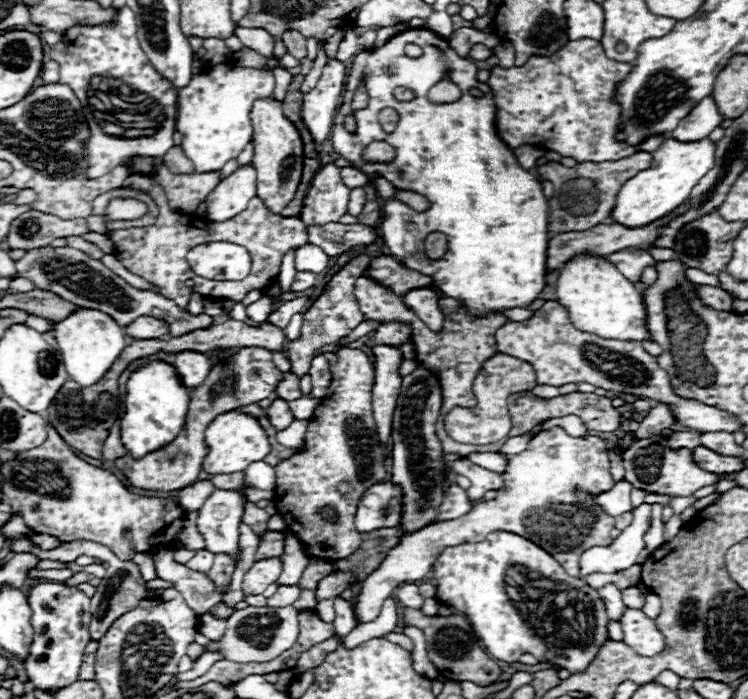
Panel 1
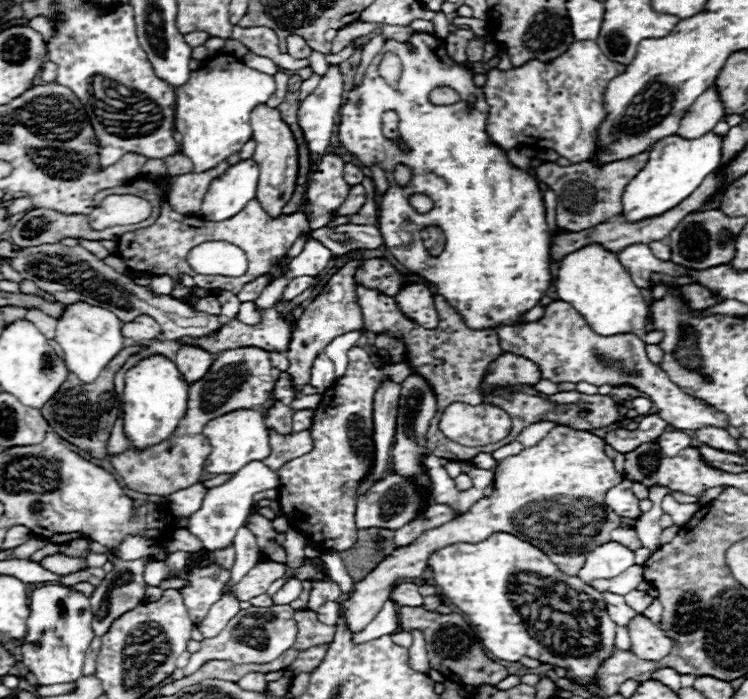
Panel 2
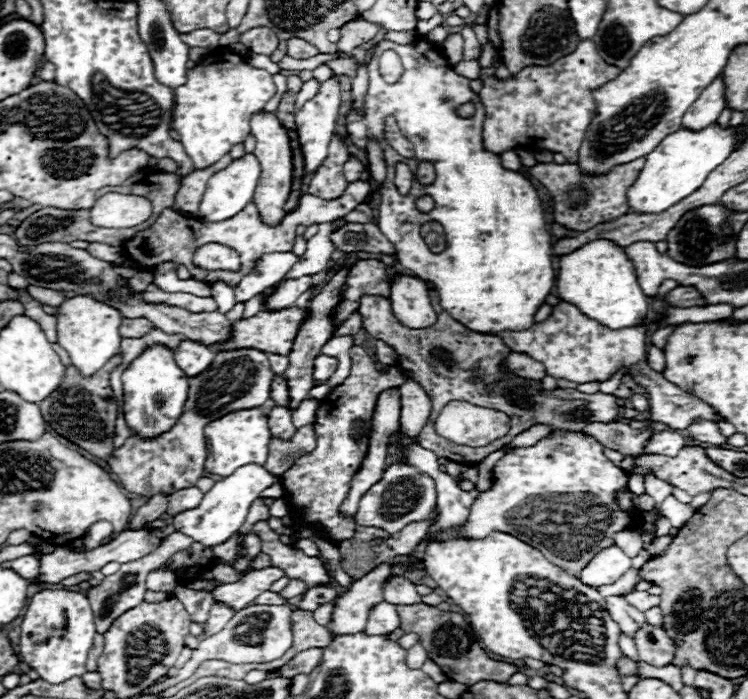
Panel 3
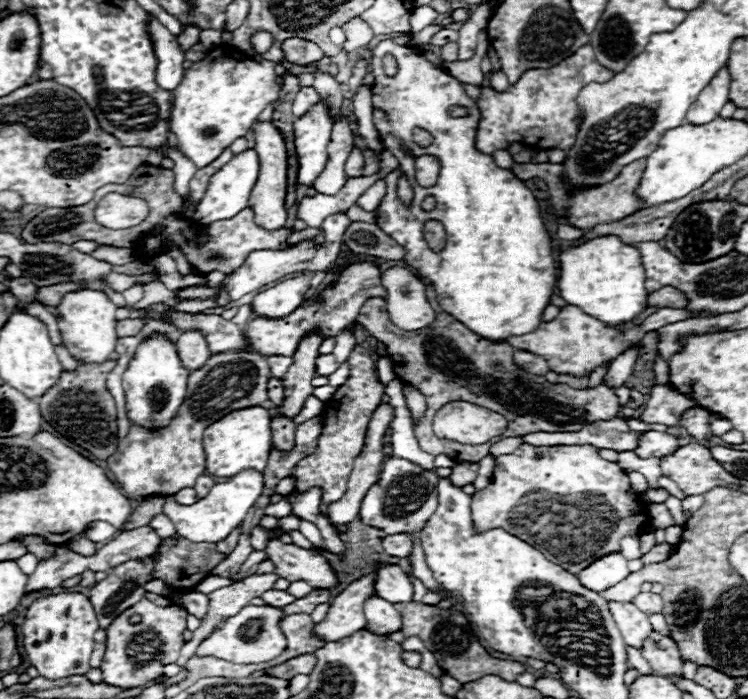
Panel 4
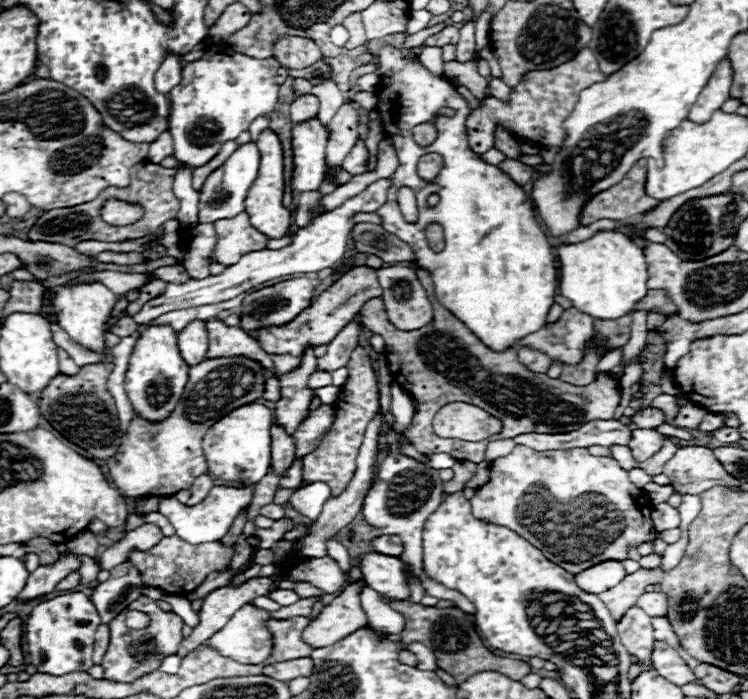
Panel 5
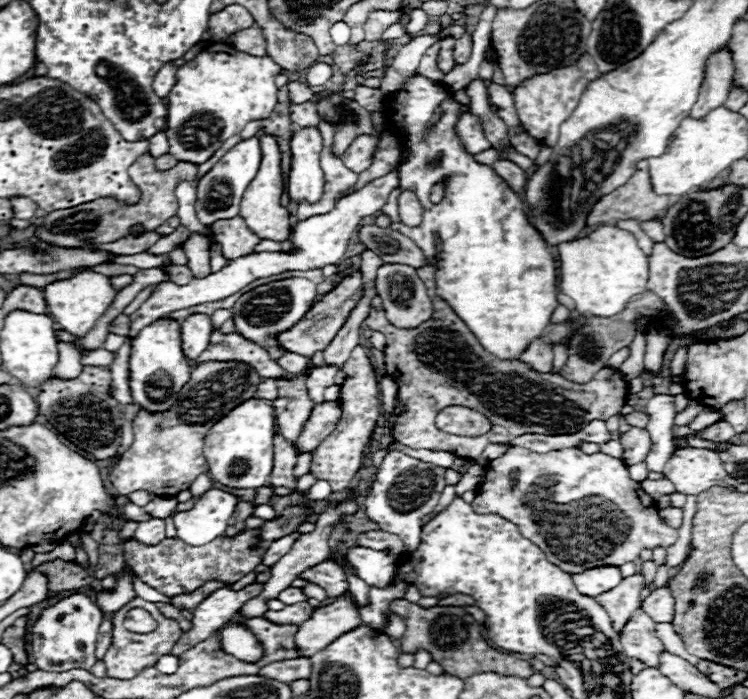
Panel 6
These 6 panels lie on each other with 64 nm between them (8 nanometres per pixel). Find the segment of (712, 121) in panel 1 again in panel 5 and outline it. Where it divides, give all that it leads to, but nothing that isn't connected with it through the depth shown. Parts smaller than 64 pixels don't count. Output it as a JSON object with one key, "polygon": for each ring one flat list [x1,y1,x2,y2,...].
{"polygon":[[728,58,724,62,720,62,720,66,716,66,716,68,718,68,716,74,712,74,708,86,704,86,704,90,700,92,696,106,692,106,692,110,688,112,688,120,696,122,696,124,708,122,708,118,712,118,712,114,716,110,720,110,722,104,730,98,732,66,730,66]]}

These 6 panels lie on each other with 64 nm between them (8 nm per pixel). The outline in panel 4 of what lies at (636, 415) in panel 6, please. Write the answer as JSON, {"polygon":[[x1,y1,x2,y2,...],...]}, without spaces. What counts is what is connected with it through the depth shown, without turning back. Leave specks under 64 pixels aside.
{"polygon":[[654,384,650,392,650,402,640,416,642,422,650,424,666,424,666,426,680,426,680,418,686,410,700,408,700,404,688,396,678,392,674,386]]}

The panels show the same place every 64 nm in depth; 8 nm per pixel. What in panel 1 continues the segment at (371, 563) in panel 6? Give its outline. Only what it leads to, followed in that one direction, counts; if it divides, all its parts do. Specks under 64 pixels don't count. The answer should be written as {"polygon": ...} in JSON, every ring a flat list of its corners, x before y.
{"polygon":[[402,584,402,586,394,592,394,596,396,596,396,600,398,600,402,606,406,606,406,608,420,610,422,604,424,604,424,598,420,596,416,584]]}

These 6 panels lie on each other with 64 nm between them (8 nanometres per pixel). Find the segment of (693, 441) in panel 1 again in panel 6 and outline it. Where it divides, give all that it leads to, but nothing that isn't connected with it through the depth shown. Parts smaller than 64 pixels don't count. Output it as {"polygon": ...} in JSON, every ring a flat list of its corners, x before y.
{"polygon":[[630,428,628,432,624,432,620,436,620,442,624,446,624,460,628,466,644,462,650,448,652,448,652,440,650,440,648,430,640,430,640,428]]}

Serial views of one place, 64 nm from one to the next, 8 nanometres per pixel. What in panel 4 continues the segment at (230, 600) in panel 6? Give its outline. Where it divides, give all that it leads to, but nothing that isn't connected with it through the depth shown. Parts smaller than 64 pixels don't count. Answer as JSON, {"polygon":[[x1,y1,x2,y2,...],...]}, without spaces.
{"polygon":[[268,572,268,574,252,574,246,576,244,580,218,588,214,590,210,596,210,610,202,622,202,626,194,632,194,638,190,642,186,642,180,650,180,658,178,658,178,666,182,668,196,652,196,646,208,638,208,634,212,634,218,624,226,618,230,618,232,614,238,614,244,606,250,604,252,598,262,596,262,592,270,590,272,584,278,580,280,576,276,572]]}

